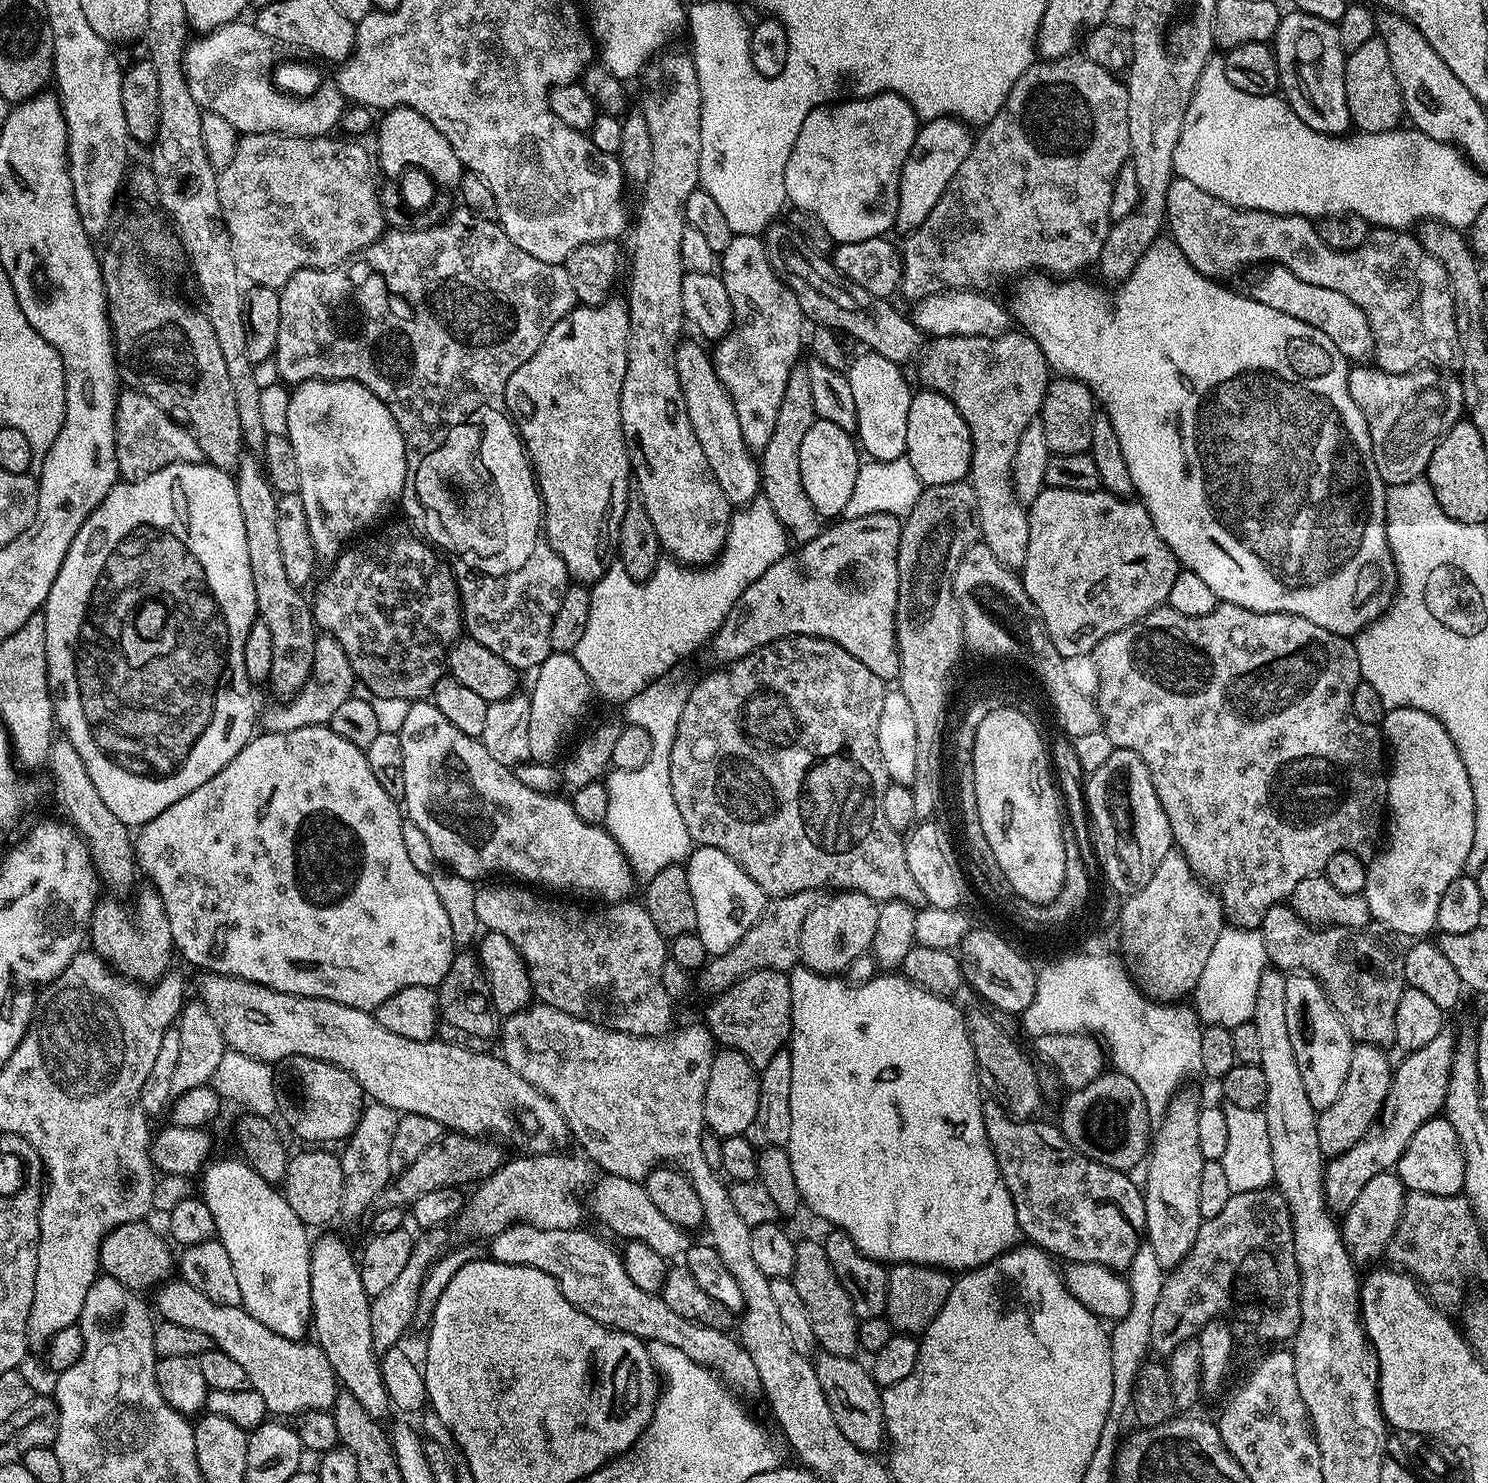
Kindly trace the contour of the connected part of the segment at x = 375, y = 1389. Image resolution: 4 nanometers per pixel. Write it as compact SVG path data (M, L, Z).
M328 1232L325 1236L320 1236L317 1240L315 1237L311 1241L308 1254L308 1273L310 1274L312 1328L316 1331L316 1336L314 1336L315 1343L319 1344L326 1354L332 1371L336 1373L337 1381L342 1383L343 1391L354 1394L354 1398L358 1398L358 1402L362 1402L362 1406L366 1406L366 1410L371 1416L383 1417L383 1412L389 1411L390 1405L386 1394L386 1386L384 1385L382 1368L372 1350L372 1332L370 1330L368 1310L370 1297L362 1286L357 1257L354 1252L352 1256L347 1242L342 1237Z

